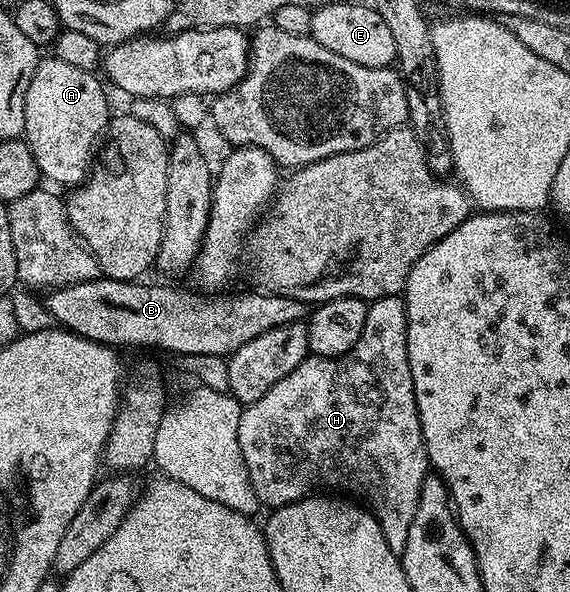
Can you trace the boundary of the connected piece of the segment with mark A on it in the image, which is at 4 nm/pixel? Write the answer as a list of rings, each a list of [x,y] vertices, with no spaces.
[[[54,56],[41,57],[34,68],[34,76],[30,80],[30,88],[26,88],[26,112],[24,113],[23,141],[28,143],[30,152],[34,152],[34,160],[38,164],[41,175],[48,178],[57,187],[68,186],[75,188],[87,179],[94,166],[98,154],[96,141],[100,133],[107,131],[110,126],[108,114],[108,94],[104,91],[105,83],[95,77],[93,71],[74,68]]]

